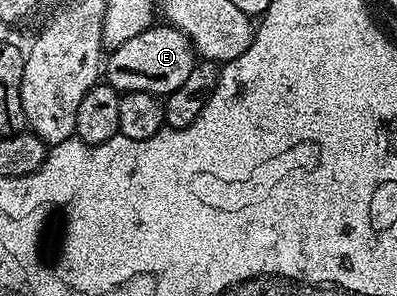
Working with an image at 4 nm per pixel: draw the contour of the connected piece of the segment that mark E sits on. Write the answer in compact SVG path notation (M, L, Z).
M151 24L144 32L113 47L104 58L104 82L119 92L144 92L165 96L176 92L196 65L194 46L175 26Z

